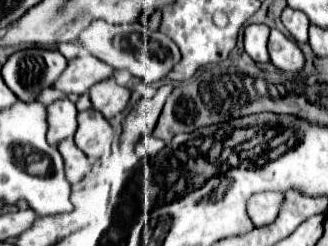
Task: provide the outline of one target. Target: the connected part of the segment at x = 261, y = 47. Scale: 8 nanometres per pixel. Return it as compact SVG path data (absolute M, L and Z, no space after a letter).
M249 25L245 29L245 51L255 63L269 63L269 53L267 53L267 37L269 37L269 27L267 25Z

